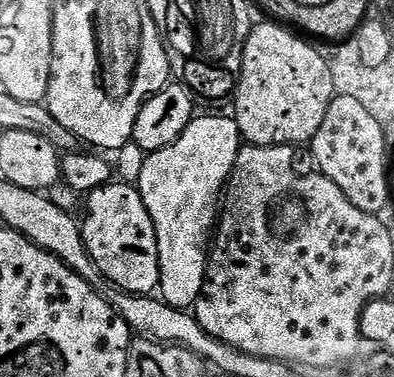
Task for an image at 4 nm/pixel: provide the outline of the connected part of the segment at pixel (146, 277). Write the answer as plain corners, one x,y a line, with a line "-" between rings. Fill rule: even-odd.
116,180
111,184
98,188
87,195
88,215
82,218
84,243
90,256
96,261
105,279
118,290
127,294
152,296
160,285
160,261
158,260
158,240
154,232
154,224
150,220
150,212
146,212
146,204
142,200
139,189
135,185
125,185

